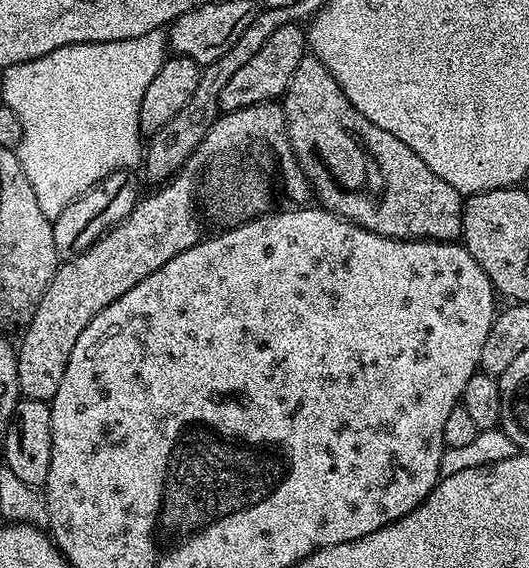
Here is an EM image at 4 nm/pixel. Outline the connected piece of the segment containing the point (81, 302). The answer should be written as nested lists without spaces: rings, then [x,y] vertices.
[[[265,100],[259,104],[253,104],[252,106],[244,106],[235,112],[222,112],[218,119],[215,120],[214,125],[212,125],[212,127],[208,130],[206,137],[204,137],[204,139],[200,142],[198,149],[195,150],[190,156],[190,160],[186,163],[185,168],[182,168],[179,172],[175,172],[174,175],[171,176],[169,180],[165,181],[165,183],[161,186],[150,190],[154,192],[148,193],[147,196],[145,193],[145,195],[139,199],[139,202],[135,208],[126,215],[126,218],[121,220],[116,227],[109,228],[109,230],[106,231],[104,235],[87,250],[87,252],[82,252],[79,256],[72,256],[63,259],[61,263],[59,263],[58,268],[54,272],[54,276],[48,282],[48,286],[44,290],[44,298],[40,298],[40,306],[36,306],[36,314],[32,314],[32,322],[21,333],[22,345],[19,343],[16,348],[16,355],[18,357],[18,390],[19,393],[25,397],[25,399],[45,400],[47,402],[53,400],[56,390],[60,390],[60,381],[64,378],[64,370],[68,370],[68,358],[72,358],[72,346],[76,346],[76,338],[80,338],[80,334],[84,334],[84,330],[88,326],[88,322],[92,322],[92,318],[96,318],[96,314],[100,314],[100,310],[104,310],[112,302],[116,302],[116,298],[120,298],[120,294],[128,294],[128,290],[132,290],[132,286],[136,286],[136,282],[140,282],[144,278],[148,278],[148,274],[152,274],[152,270],[160,270],[160,266],[164,266],[164,262],[172,262],[172,258],[176,258],[176,254],[184,254],[184,250],[188,250],[192,247],[192,245],[198,243],[200,239],[200,233],[198,233],[198,208],[200,212],[200,204],[199,201],[198,204],[194,201],[194,191],[198,188],[198,180],[194,177],[194,171],[196,171],[197,168],[209,158],[209,156],[222,156],[225,152],[244,151],[250,144],[250,136],[254,136],[255,142],[258,143],[260,147],[271,148],[271,150],[278,155],[278,168],[282,171],[282,184],[286,187],[286,196],[288,199],[294,200],[290,202],[293,202],[295,205],[302,206],[311,199],[312,193],[310,190],[310,184],[306,180],[306,175],[304,175],[300,170],[300,166],[294,157],[293,150],[290,149],[290,139],[286,133],[286,115],[284,114],[281,103],[273,100]]]

